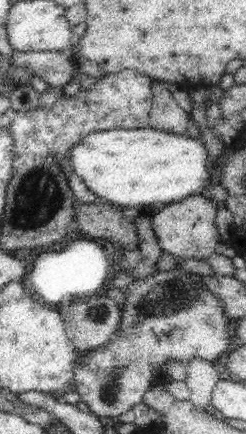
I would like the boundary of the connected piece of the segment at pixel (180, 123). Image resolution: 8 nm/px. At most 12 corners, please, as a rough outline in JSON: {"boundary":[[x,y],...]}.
{"boundary":[[152,83],[149,126],[184,135],[189,116],[166,83]]}

